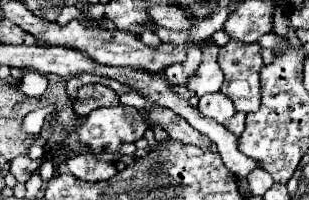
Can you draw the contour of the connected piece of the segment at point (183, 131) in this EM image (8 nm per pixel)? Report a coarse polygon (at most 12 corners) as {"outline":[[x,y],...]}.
{"outline":[[171,109],[147,111],[145,121],[161,125],[169,137],[201,149],[209,137],[195,131]]}

